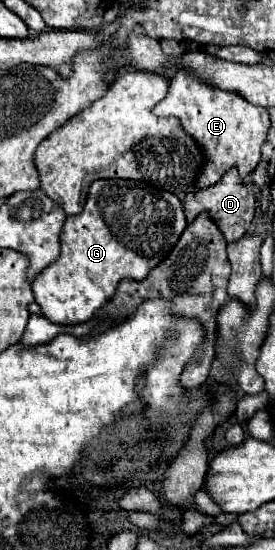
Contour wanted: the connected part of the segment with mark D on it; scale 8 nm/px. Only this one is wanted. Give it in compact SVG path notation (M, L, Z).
M231 169L219 183L215 183L213 187L207 189L199 189L195 193L187 193L185 201L183 201L183 211L187 217L187 223L193 223L193 219L201 213L207 213L213 221L217 221L223 237L227 239L227 243L231 241L239 241L239 237L243 237L253 221L255 215L255 195L251 191L247 191L247 187L239 181L237 169Z

